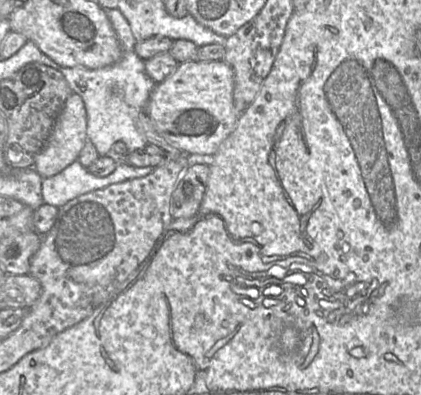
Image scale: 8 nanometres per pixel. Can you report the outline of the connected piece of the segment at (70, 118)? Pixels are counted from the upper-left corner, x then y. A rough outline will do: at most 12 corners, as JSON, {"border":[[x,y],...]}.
{"border":[[66,99],[33,169],[44,179],[75,162],[87,140],[87,113]]}

